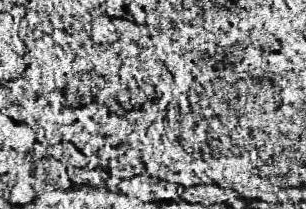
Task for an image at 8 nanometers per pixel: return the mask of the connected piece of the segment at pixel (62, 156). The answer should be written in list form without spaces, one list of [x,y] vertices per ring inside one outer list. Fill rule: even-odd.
[[[59,142],[59,144],[51,146],[51,156],[55,160],[67,162],[67,164],[71,164],[75,168],[83,168],[85,166],[85,156],[79,150],[75,150],[75,146],[69,144],[69,142]]]

